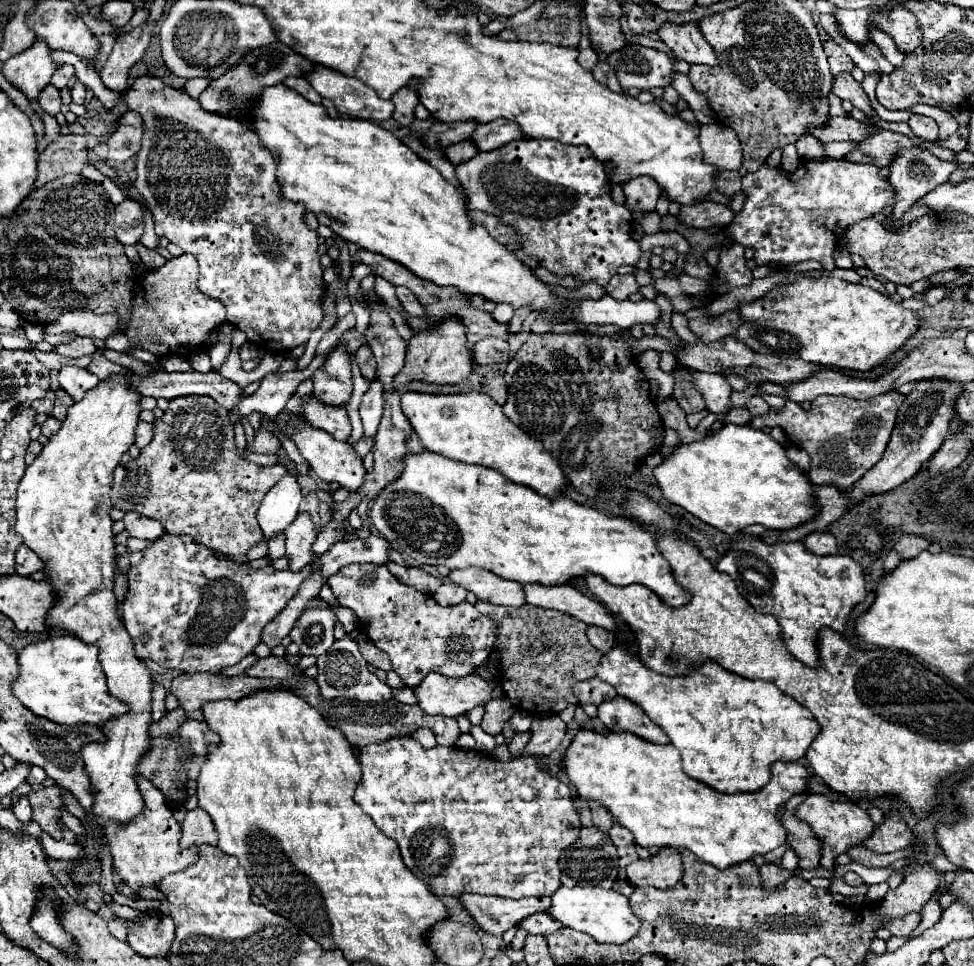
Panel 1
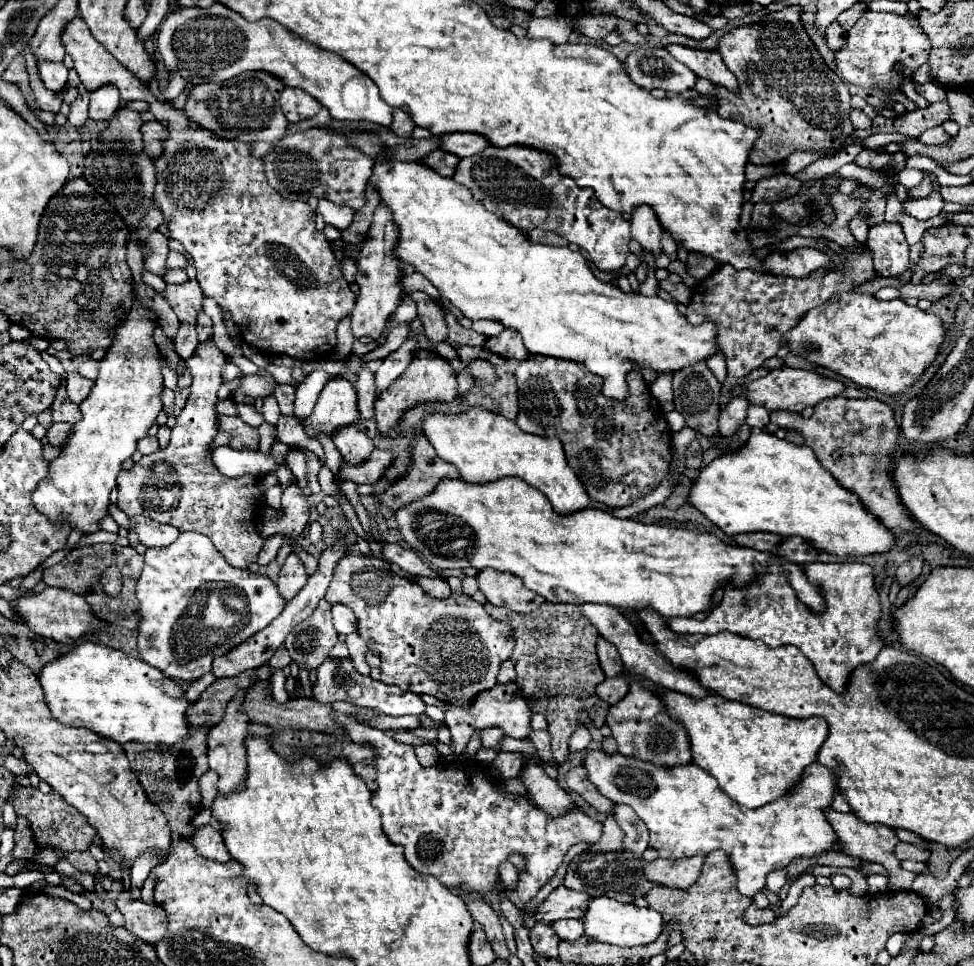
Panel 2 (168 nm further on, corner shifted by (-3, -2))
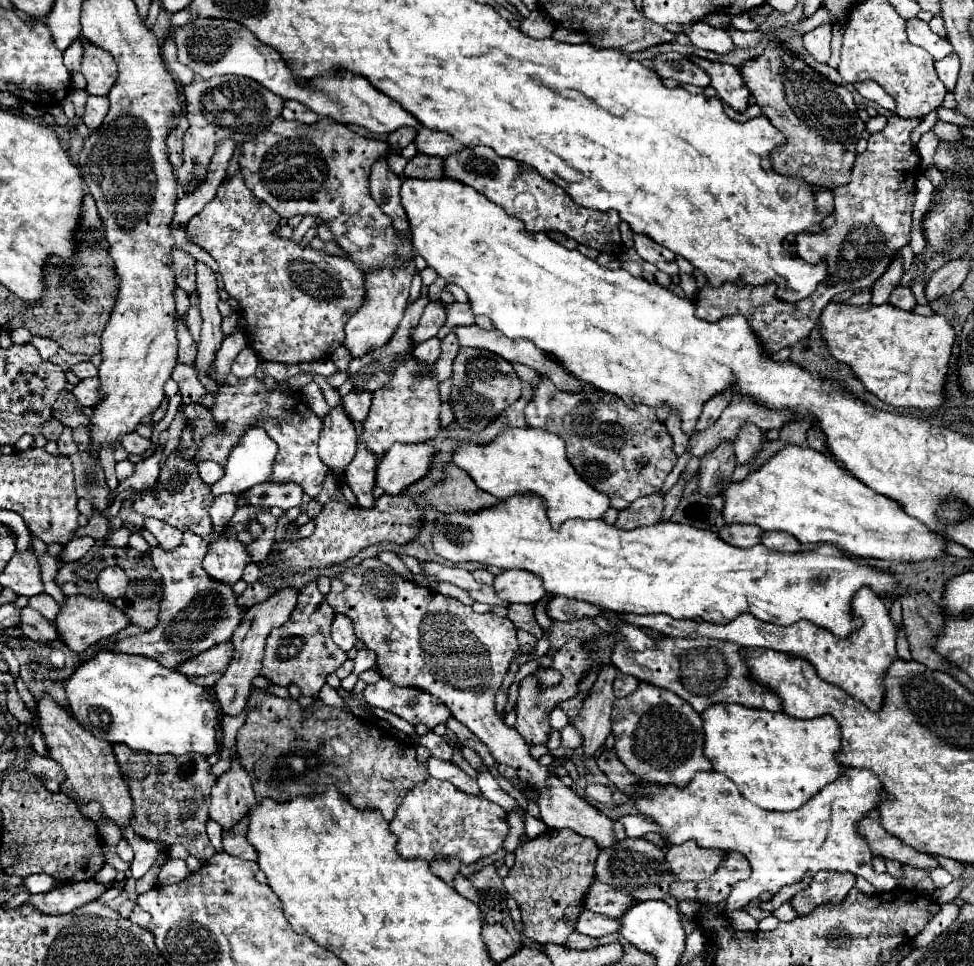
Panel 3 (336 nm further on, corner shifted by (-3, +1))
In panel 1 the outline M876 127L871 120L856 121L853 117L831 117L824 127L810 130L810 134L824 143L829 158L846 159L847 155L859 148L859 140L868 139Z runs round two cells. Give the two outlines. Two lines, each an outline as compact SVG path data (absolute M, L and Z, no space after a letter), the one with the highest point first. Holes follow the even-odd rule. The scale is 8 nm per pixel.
M831 117L828 124L824 127L816 127L810 130L810 134L816 139L820 139L823 143L830 141L857 141L868 139L873 135L876 127L871 120L856 121L853 117Z
M830 141L824 143L824 151L826 151L829 158L835 158L836 160L846 159L847 155L859 148L859 142L855 141Z

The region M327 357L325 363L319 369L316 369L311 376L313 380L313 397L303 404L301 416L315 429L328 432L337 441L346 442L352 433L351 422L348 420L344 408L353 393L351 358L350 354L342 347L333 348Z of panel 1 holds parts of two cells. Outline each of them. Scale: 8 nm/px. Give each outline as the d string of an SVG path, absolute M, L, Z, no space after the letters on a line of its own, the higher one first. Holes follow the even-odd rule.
M342 347L333 348L325 363L314 371L313 397L333 407L345 406L353 393L350 354Z
M312 397L303 404L301 416L315 429L328 432L337 441L346 442L352 433L351 422L346 414L344 406L324 405Z

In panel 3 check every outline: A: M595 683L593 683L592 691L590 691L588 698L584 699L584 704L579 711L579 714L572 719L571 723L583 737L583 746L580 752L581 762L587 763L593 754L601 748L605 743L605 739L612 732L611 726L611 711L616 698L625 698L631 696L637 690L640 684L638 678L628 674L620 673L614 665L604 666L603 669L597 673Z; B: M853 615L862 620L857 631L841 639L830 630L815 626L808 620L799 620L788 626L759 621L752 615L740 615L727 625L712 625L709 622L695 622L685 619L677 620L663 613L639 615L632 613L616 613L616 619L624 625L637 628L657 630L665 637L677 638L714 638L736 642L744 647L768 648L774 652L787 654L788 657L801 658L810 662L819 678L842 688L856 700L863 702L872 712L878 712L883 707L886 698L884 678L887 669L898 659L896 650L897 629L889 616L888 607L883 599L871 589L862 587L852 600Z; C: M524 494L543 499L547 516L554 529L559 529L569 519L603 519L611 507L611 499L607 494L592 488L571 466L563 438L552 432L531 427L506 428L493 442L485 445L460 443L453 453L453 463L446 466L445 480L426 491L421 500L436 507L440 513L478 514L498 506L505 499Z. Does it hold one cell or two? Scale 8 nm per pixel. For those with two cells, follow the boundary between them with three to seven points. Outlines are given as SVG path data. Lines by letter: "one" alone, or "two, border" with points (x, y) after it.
A: two, border (619, 672), (614, 677), (611, 685), (613, 694), (616, 697)
B: one
C: two, border (453, 463), (458, 465), (477, 486), (502, 500)

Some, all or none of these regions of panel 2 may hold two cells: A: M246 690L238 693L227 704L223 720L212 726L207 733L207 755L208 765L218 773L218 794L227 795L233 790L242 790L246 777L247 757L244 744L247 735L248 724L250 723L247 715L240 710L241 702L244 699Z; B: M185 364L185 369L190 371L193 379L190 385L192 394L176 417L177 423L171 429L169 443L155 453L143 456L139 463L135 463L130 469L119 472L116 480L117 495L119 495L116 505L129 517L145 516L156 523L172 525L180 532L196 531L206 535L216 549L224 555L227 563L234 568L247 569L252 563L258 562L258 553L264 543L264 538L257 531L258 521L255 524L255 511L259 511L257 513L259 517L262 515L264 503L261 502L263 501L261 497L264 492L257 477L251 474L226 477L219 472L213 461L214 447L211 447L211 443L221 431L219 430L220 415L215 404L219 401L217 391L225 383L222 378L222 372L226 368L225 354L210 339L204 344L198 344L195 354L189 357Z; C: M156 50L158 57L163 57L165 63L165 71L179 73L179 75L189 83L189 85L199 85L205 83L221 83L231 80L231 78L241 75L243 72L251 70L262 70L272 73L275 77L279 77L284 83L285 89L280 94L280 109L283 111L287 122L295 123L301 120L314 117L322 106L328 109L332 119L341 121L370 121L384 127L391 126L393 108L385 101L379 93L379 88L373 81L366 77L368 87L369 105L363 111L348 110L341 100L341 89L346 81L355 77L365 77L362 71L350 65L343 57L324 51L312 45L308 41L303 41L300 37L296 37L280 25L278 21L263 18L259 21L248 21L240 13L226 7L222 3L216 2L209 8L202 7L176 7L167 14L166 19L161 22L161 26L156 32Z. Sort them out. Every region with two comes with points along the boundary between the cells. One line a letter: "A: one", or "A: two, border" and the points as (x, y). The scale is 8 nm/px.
A: one
B: one
C: two, border (286, 86), (302, 88), (322, 105)

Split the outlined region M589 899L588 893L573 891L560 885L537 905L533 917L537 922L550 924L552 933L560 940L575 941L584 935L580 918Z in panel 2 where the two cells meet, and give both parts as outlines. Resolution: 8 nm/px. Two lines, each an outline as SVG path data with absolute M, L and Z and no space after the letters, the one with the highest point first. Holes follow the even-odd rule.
M564 885L557 887L533 911L537 922L552 923L561 919L580 919L588 904L590 895L566 889Z
M561 919L550 923L552 933L560 940L575 941L584 935L583 923L580 919Z

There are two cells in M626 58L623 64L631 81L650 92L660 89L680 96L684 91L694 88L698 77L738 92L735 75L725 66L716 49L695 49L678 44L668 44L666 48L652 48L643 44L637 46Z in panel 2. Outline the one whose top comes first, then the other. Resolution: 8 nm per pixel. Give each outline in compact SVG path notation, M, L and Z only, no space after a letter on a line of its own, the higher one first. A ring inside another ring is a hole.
M637 46L624 60L629 78L642 89L660 89L676 96L696 85L697 75L683 63L676 61L666 48Z
M668 44L666 49L676 61L686 65L695 75L709 80L714 85L738 92L735 75L725 66L716 49L695 49L684 45Z

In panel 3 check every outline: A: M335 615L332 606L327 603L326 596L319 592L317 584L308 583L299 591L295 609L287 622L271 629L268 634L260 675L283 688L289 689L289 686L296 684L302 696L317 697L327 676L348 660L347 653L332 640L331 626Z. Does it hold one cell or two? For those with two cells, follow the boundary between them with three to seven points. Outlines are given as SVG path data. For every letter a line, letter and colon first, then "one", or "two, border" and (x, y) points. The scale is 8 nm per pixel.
A: one

